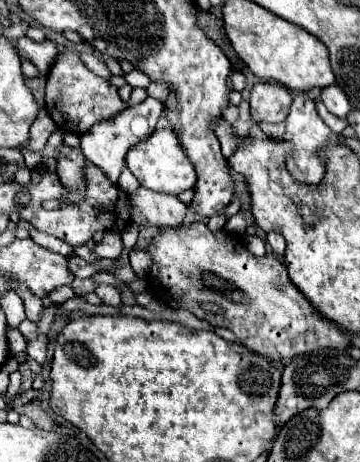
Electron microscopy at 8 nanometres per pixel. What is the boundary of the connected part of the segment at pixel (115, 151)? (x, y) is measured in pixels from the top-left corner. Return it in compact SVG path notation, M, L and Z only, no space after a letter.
M147 98L137 106L127 106L115 120L109 122L101 122L97 126L93 126L87 134L81 134L81 152L83 156L95 164L97 168L101 168L105 172L105 176L117 184L117 178L121 174L121 168L125 166L125 154L131 146L139 144L141 140L147 140L153 132L155 132L155 124L159 120L159 116L163 114L163 102L157 98Z

